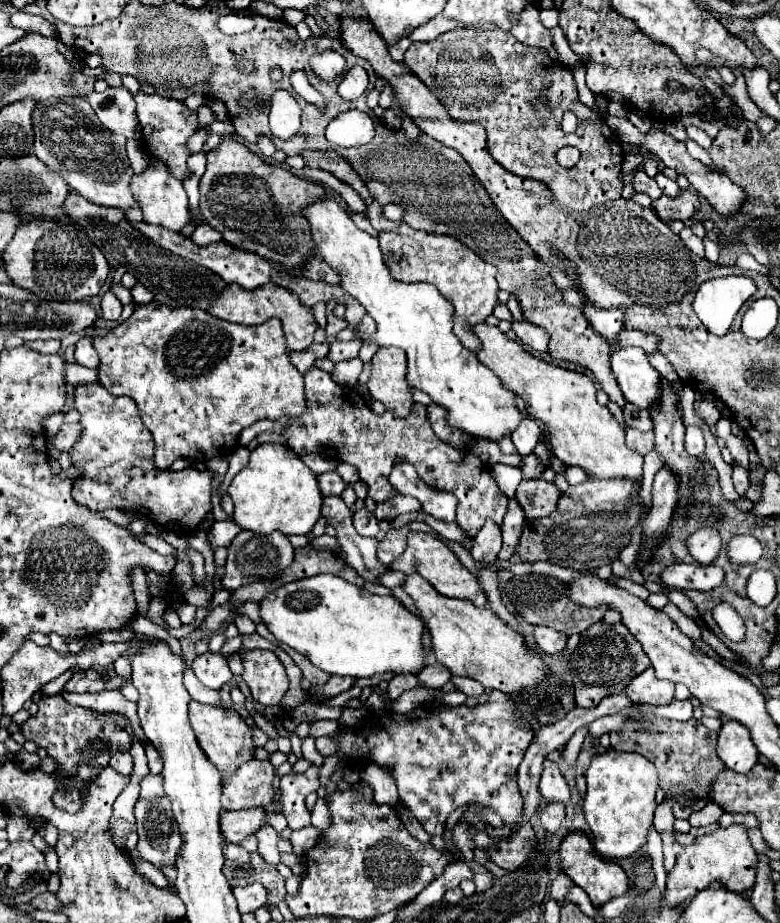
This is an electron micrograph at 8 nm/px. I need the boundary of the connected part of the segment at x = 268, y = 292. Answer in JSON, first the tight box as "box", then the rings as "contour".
{"box":[210,284,318,350],"contour":[[[236,284],[226,286],[220,294],[220,298],[216,298],[216,302],[212,302],[210,310],[212,316],[228,320],[228,322],[236,322],[236,324],[262,324],[268,318],[280,318],[282,326],[284,326],[284,336],[286,336],[286,346],[288,350],[304,350],[306,346],[312,344],[312,336],[318,328],[312,312],[308,308],[304,308],[298,300],[296,294],[292,294],[290,290],[276,286],[276,284],[268,284],[268,286],[260,286],[256,290],[244,290]]]}

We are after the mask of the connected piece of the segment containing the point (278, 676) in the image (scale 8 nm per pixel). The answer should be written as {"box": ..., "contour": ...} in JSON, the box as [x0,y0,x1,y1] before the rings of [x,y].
{"box":[240,650,288,704],"contour":[[[240,650],[244,662],[244,682],[254,700],[262,704],[280,704],[288,690],[288,676],[282,662],[270,650]]]}

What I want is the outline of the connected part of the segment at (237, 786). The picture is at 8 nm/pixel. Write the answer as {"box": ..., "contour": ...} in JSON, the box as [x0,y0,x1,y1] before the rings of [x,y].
{"box":[222,760,274,810],"contour":[[[248,760],[238,770],[222,776],[222,808],[244,810],[270,804],[274,796],[272,780],[274,766],[270,760]]]}

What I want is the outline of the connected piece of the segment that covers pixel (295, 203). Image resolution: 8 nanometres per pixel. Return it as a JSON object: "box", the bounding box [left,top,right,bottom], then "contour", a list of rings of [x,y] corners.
{"box":[200,138,324,268],"contour":[[[224,138],[206,158],[206,172],[200,178],[200,214],[228,244],[286,264],[288,268],[298,268],[298,264],[314,254],[310,226],[306,218],[300,216],[300,210],[322,198],[324,188],[320,184],[298,178],[284,166],[266,164],[232,138]]]}

